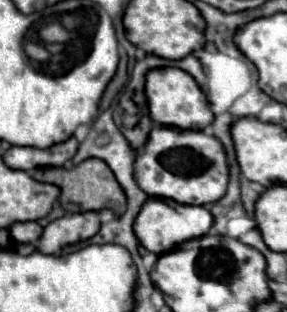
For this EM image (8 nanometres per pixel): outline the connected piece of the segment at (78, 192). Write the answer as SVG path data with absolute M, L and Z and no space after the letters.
M86 159L74 169L64 169L64 167L42 167L42 169L32 169L30 175L38 181L44 183L54 183L62 189L60 201L62 207L70 213L82 213L82 211L102 211L104 207L114 209L114 213L122 215L126 211L126 193L118 185L112 169L102 161L102 159Z

